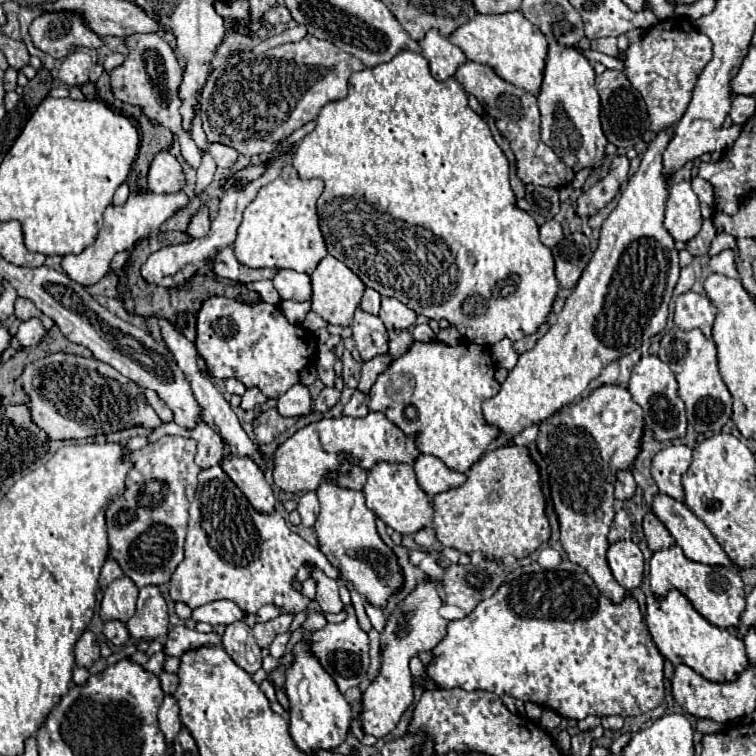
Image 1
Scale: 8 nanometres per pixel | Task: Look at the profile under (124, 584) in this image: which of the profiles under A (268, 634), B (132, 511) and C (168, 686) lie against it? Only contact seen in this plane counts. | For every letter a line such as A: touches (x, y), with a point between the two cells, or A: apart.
A: apart
B: touches (132, 581)
C: apart

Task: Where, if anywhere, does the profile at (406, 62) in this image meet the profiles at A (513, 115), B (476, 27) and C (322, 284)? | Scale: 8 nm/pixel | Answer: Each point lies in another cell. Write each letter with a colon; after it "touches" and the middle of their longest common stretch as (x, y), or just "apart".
A: touches (460, 84)
B: apart
C: touches (348, 268)

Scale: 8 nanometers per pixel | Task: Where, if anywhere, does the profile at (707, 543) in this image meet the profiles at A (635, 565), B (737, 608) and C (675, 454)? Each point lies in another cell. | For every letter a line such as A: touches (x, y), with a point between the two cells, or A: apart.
A: apart
B: touches (701, 562)
C: touches (671, 497)

